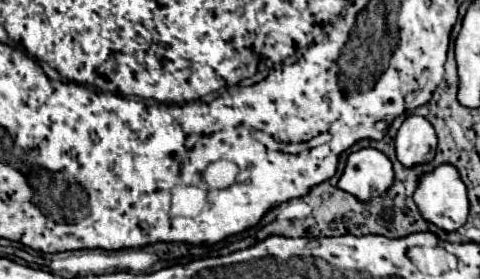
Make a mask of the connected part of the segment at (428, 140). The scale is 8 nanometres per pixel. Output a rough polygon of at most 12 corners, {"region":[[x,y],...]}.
{"region":[[409,115],[395,137],[405,167],[425,163],[437,137],[425,117]]}

